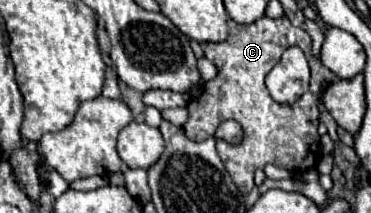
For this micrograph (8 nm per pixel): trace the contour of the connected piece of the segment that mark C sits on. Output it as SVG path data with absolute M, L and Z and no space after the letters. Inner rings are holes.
M261 17L251 25L241 25L229 19L229 37L221 43L205 43L203 51L219 73L213 81L203 85L203 91L195 99L189 101L189 121L183 125L185 135L193 141L203 141L207 137L213 137L219 123L227 119L233 119L243 127L241 145L219 147L219 157L243 195L251 193L255 187L255 171L263 169L267 163L285 167L289 171L295 169L295 173L313 169L319 161L317 95L325 81L335 81L335 75L331 75L319 59L311 57L309 33L293 27L287 17ZM291 45L301 47L309 57L311 87L295 105L285 107L271 99L265 87L265 77L275 67L275 61L279 61L281 53Z

